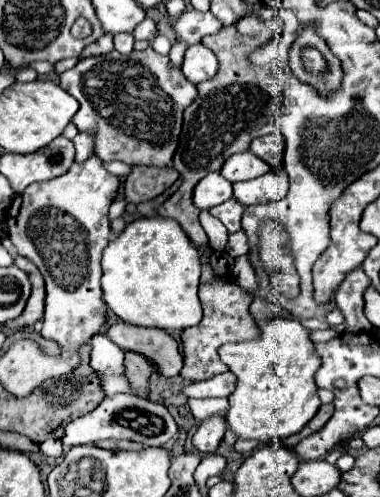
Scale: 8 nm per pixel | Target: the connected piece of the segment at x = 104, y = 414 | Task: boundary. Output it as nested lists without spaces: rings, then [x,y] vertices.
[[[114,395],[112,399],[104,399],[94,411],[70,421],[66,425],[62,445],[70,449],[74,445],[92,445],[100,439],[128,439],[146,447],[162,447],[176,435],[176,431],[176,421],[164,405],[132,395]]]

